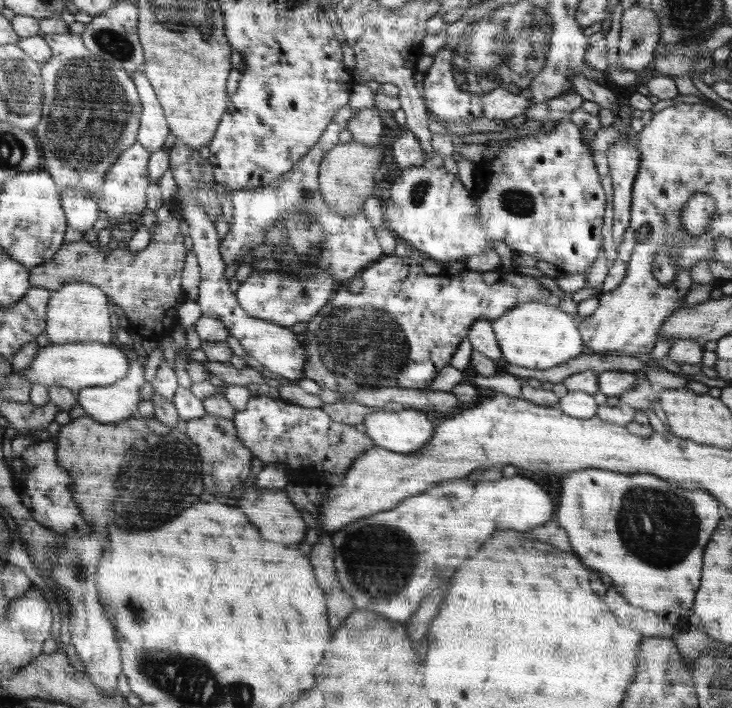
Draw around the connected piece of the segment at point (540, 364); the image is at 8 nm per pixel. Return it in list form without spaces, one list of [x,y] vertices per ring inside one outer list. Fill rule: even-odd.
[[[536,302],[518,305],[501,314],[501,318],[496,318],[491,325],[505,363],[524,368],[552,369],[584,352],[585,342],[582,342],[581,332],[578,332],[572,316],[558,307]]]

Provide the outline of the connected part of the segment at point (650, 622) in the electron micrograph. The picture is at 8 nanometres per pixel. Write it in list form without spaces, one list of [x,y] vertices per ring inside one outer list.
[[[614,587],[607,589],[603,600],[620,624],[638,629],[647,637],[670,637],[677,627],[656,612],[633,607]]]

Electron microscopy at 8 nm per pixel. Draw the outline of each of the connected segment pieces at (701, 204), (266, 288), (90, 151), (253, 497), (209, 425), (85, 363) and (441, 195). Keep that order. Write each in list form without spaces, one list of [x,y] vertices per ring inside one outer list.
[[[698,192],[687,203],[686,210],[682,210],[681,218],[683,227],[686,227],[687,234],[691,236],[705,234],[713,212],[715,212],[713,201],[707,195]]]
[[[253,270],[240,283],[235,294],[237,302],[246,314],[290,328],[296,322],[309,322],[316,313],[320,313],[335,291],[334,277],[328,271],[318,271],[318,273],[310,275],[309,278],[298,279],[296,275],[277,270]]]
[[[68,30],[62,34],[44,35],[43,39],[52,49],[52,58],[40,68],[46,100],[43,100],[41,120],[36,126],[38,132],[34,128],[34,138],[38,134],[42,146],[43,168],[52,176],[61,194],[64,194],[65,189],[81,189],[99,194],[111,167],[126,149],[137,142],[137,134],[141,132],[142,104],[134,88],[136,83],[132,82],[133,77],[124,69],[103,61],[90,51],[81,34]]]
[[[250,486],[242,498],[240,508],[254,518],[254,526],[262,526],[262,534],[272,542],[298,544],[306,536],[306,522],[300,518],[300,512],[294,508],[286,492],[262,490]]]
[[[205,414],[202,418],[186,421],[182,428],[199,449],[202,456],[202,478],[204,490],[226,494],[234,490],[234,486],[242,484],[250,476],[250,450],[238,438],[237,428],[232,420],[221,416]]]
[[[72,341],[66,344],[54,344],[41,347],[32,361],[20,374],[30,384],[42,386],[64,386],[68,390],[77,392],[89,386],[110,385],[126,376],[129,369],[128,358],[121,348],[106,346],[98,341]]]
[[[569,118],[562,119],[557,123],[556,128],[558,132],[552,130],[541,131],[540,134],[526,134],[522,137],[505,139],[498,149],[498,153],[490,159],[486,159],[486,176],[477,180],[476,184],[480,184],[480,194],[474,196],[472,192],[466,190],[466,186],[454,176],[454,174],[445,171],[444,166],[437,168],[435,164],[425,166],[410,166],[402,170],[402,174],[396,178],[396,181],[390,188],[390,198],[384,203],[384,220],[386,227],[390,231],[394,231],[398,240],[405,241],[410,246],[419,250],[425,257],[437,260],[458,260],[458,258],[468,258],[468,256],[476,256],[476,254],[482,254],[486,250],[492,250],[494,244],[506,244],[508,248],[514,251],[522,252],[534,256],[538,261],[545,260],[546,262],[552,262],[560,272],[566,273],[579,273],[584,272],[586,268],[589,268],[594,264],[598,254],[600,254],[600,248],[602,248],[602,218],[604,218],[604,208],[606,208],[606,196],[604,196],[604,190],[600,186],[600,178],[598,178],[598,172],[596,172],[596,166],[592,162],[592,152],[588,156],[588,148],[582,144],[582,136],[578,132],[578,125],[574,124]]]

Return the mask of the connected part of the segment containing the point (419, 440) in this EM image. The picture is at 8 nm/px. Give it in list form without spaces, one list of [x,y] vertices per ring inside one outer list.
[[[376,408],[363,424],[376,446],[399,453],[420,451],[434,437],[434,422],[418,409],[386,412]]]

